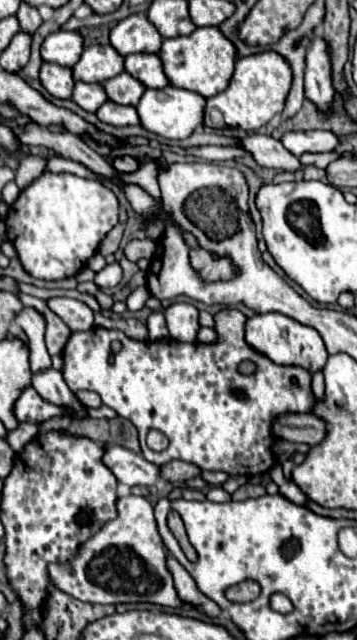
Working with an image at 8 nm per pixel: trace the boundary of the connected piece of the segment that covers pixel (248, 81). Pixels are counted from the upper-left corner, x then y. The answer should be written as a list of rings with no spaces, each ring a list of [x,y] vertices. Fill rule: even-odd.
[[[265,50],[259,54],[251,54],[247,58],[239,58],[235,64],[235,74],[227,90],[207,100],[205,124],[209,124],[211,108],[219,108],[225,116],[227,126],[241,128],[241,130],[257,130],[265,126],[275,114],[281,114],[283,102],[291,88],[291,80],[293,80],[293,72],[291,72],[289,62],[281,54],[275,54],[273,50]]]

